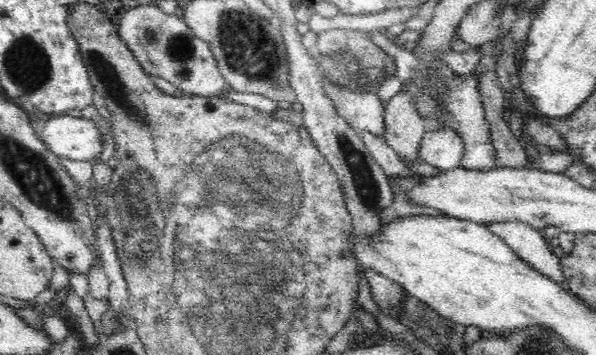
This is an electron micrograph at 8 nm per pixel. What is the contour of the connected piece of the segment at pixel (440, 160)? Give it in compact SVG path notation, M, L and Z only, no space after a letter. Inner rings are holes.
M431 126L422 139L418 149L420 160L443 171L460 166L465 145L452 128Z

